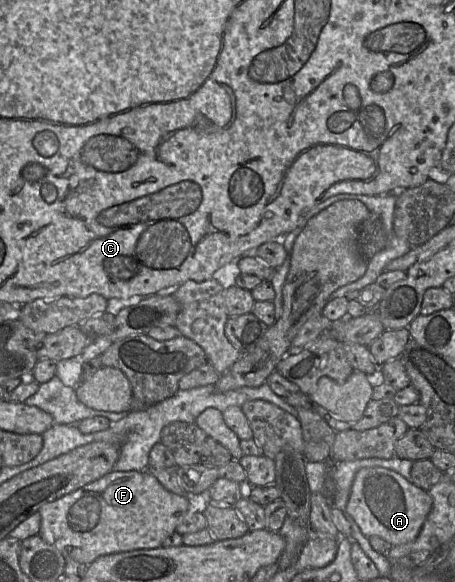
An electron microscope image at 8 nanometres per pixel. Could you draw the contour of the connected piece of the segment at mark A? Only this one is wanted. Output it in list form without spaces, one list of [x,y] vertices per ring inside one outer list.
[[[365,467],[360,469],[353,479],[345,513],[356,522],[367,538],[377,536],[394,546],[411,542],[418,536],[432,504],[433,500],[428,491],[415,486],[399,473],[383,467]]]

